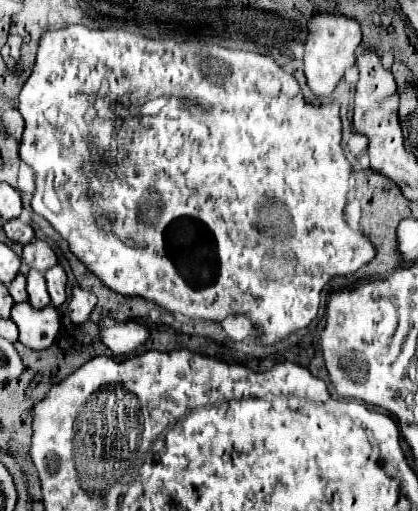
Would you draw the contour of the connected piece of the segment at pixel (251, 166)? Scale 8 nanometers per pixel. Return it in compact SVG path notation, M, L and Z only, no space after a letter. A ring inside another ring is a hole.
M77 24L77 26L67 26L67 28L61 28L61 30L47 30L47 32L41 36L39 52L37 52L37 62L35 62L35 66L33 66L33 72L31 72L31 76L25 80L25 84L23 84L21 92L19 92L19 98L17 98L17 110L21 112L21 116L23 116L23 120L25 120L25 130L23 130L23 138L21 138L21 144L19 144L19 158L21 158L21 162L25 162L25 164L35 172L35 176L37 176L37 180L35 180L35 194L33 194L33 200L31 200L33 212L39 214L39 216L43 216L43 218L61 234L61 238L69 244L69 250L75 254L75 258L81 260L81 262L85 264L85 268L91 270L109 290L113 290L113 292L117 292L117 294L121 294L121 296L139 296L139 298L143 298L143 300L149 300L149 302L155 302L155 304L163 306L163 308L169 310L171 314L181 314L181 316L187 316L187 318L191 318L191 320L221 322L221 320L225 320L227 316L233 316L233 314L249 316L249 320L253 322L253 328L255 328L255 332L257 332L259 342L261 342L263 346L269 346L269 344L281 342L281 340L285 340L289 334L293 334L293 332L297 332L297 330L309 326L311 320L317 316L321 290L327 286L327 282L329 282L333 276L353 274L353 272L359 270L363 264L371 262L371 260L375 258L375 246L373 246L373 242L369 242L369 240L365 238L363 232L351 230L349 224L347 224L347 220L345 220L345 204L347 204L347 192L349 192L351 162L345 158L345 152L343 152L343 148L341 148L339 102L319 104L319 97L318 104L309 102L303 94L299 82L295 80L295 76L293 76L293 74L287 74L271 56L255 54L255 52L245 52L245 50L231 50L231 48L221 50L221 48L223 48L223 46L217 46L217 44L213 44L213 42L203 42L203 40L201 40L201 42L199 42L199 40L185 40L185 42L175 42L175 40L153 40L153 38L145 38L145 36L141 36L141 34L137 34L137 32L127 32L127 30L91 30L91 28L81 26L81 24ZM117 98L129 98L129 100L127 100L129 104L145 104L145 102L151 102L151 100L157 100L157 98L159 98L159 102L157 102L157 108L153 108L153 110L149 108L149 116L127 116L127 118L121 118L121 120L141 120L141 122L139 122L137 126L133 126L131 132L127 134L127 132L123 132L123 128L121 128L121 120L115 116ZM105 104L113 104L109 116L105 116ZM99 126L111 128L111 134L117 136L119 148L125 146L125 148L121 148L121 154L123 154L125 158L123 158L123 160L117 160L117 162L119 162L119 164L117 164L117 166L119 166L119 174L117 174L117 172L111 174L111 176L109 176L109 174L97 174L95 180L93 180L93 168L105 168L105 164L103 164L101 160L95 160L95 158L91 156L91 146L89 146L89 140L95 138L97 132L101 130ZM71 142L79 142L79 144L85 142L85 146L79 146L77 152L71 152L71 150L69 150ZM225 154L233 154L233 158L237 158L237 162L231 162L231 168L237 166L237 172L231 174L231 176L229 176L229 172L225 172L225 166L221 164L221 158L225 158ZM119 176L125 176L125 178L127 178L127 186L129 186L129 188L119 188Z

